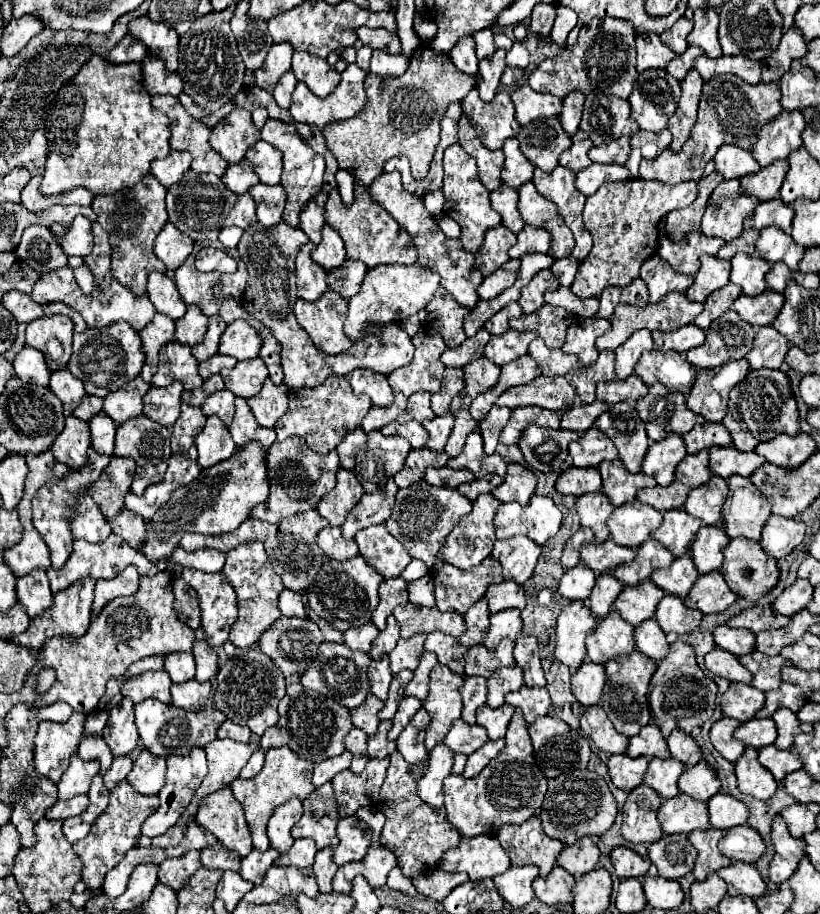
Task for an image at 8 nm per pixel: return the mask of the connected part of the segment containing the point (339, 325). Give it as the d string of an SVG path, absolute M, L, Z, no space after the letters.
M325 291L317 301L309 303L303 299L297 299L295 303L295 315L297 315L297 323L307 331L309 339L315 343L317 349L337 355L343 353L351 347L351 339L345 335L343 331L343 321L345 321L345 311L347 311L347 299L343 299L341 295L333 293L333 291Z

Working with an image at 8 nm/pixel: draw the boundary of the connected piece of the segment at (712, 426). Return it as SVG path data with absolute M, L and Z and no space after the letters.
M703 423L703 425L695 425L683 437L683 441L687 453L699 453L701 449L709 449L713 445L721 445L721 447L731 445L731 435L721 423Z

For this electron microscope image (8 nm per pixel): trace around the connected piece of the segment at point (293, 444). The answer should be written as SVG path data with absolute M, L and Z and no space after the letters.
M287 437L285 441L275 441L271 449L267 449L267 479L269 479L269 499L261 505L255 505L251 509L251 517L267 521L267 523L279 523L281 519L315 509L323 495L327 495L335 487L335 473L339 469L339 457L337 451L329 453L317 453L313 451L303 437Z

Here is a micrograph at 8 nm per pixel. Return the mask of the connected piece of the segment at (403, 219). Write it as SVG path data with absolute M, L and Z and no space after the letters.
M393 171L393 173L381 173L369 187L369 195L375 203L383 205L383 209L411 235L413 245L417 247L417 261L425 267L429 267L431 271L441 275L441 287L445 287L453 299L459 305L465 307L473 307L479 301L477 295L477 287L483 281L483 275L479 273L479 269L475 267L475 257L473 253L463 249L463 243L459 239L449 239L443 235L443 231L439 229L435 217L423 207L423 199L417 195L411 195L403 189L401 185L401 173Z

